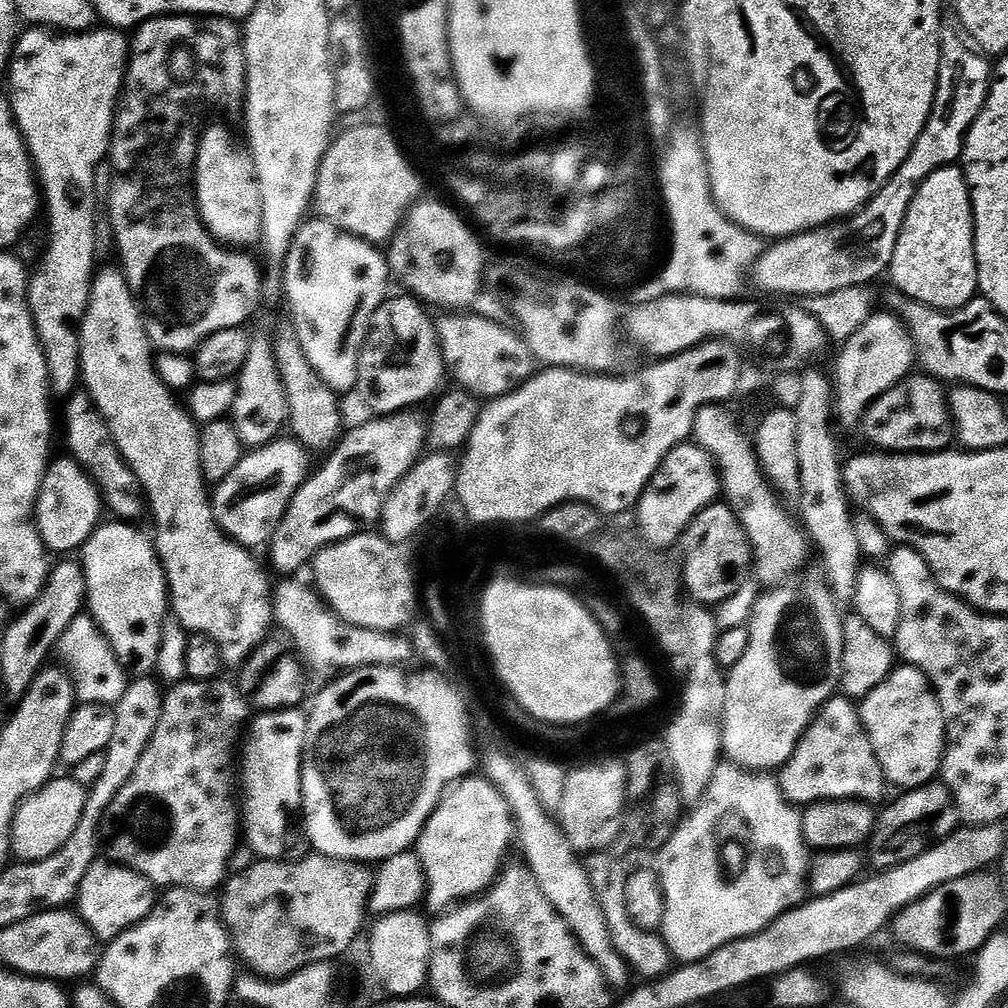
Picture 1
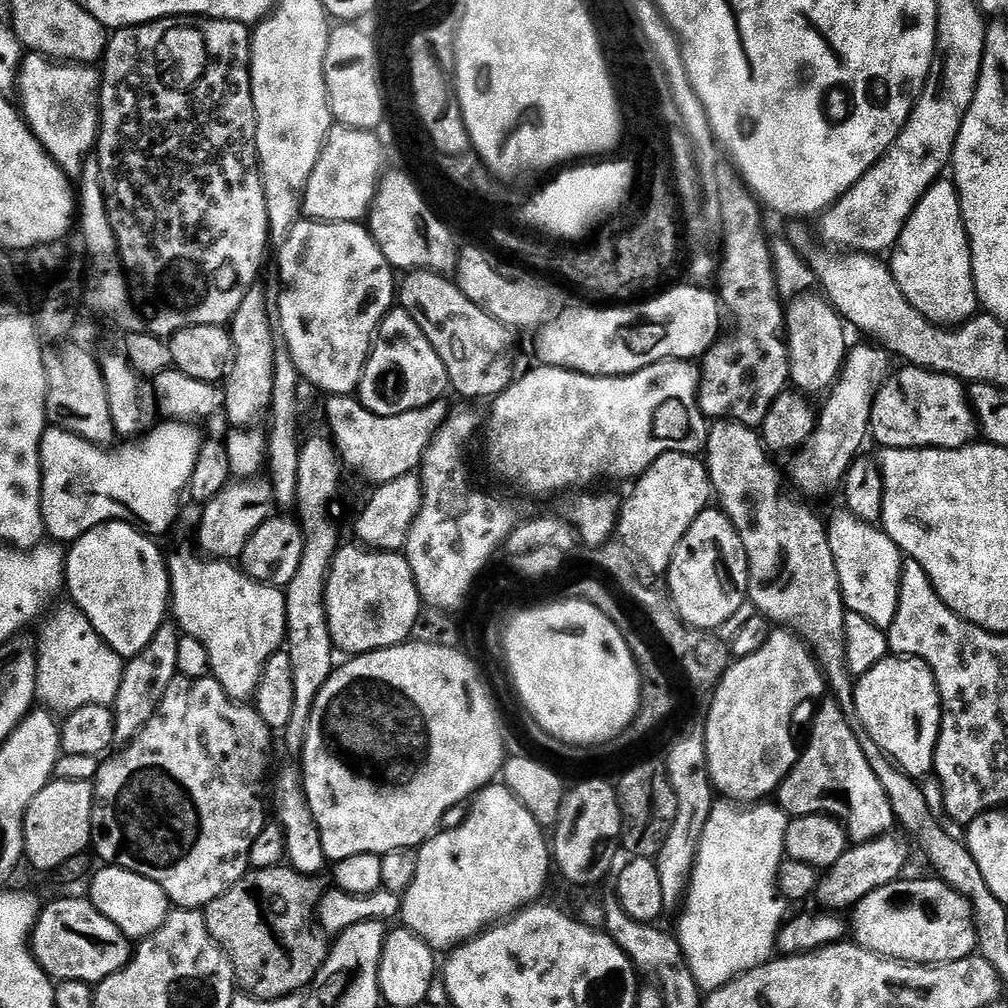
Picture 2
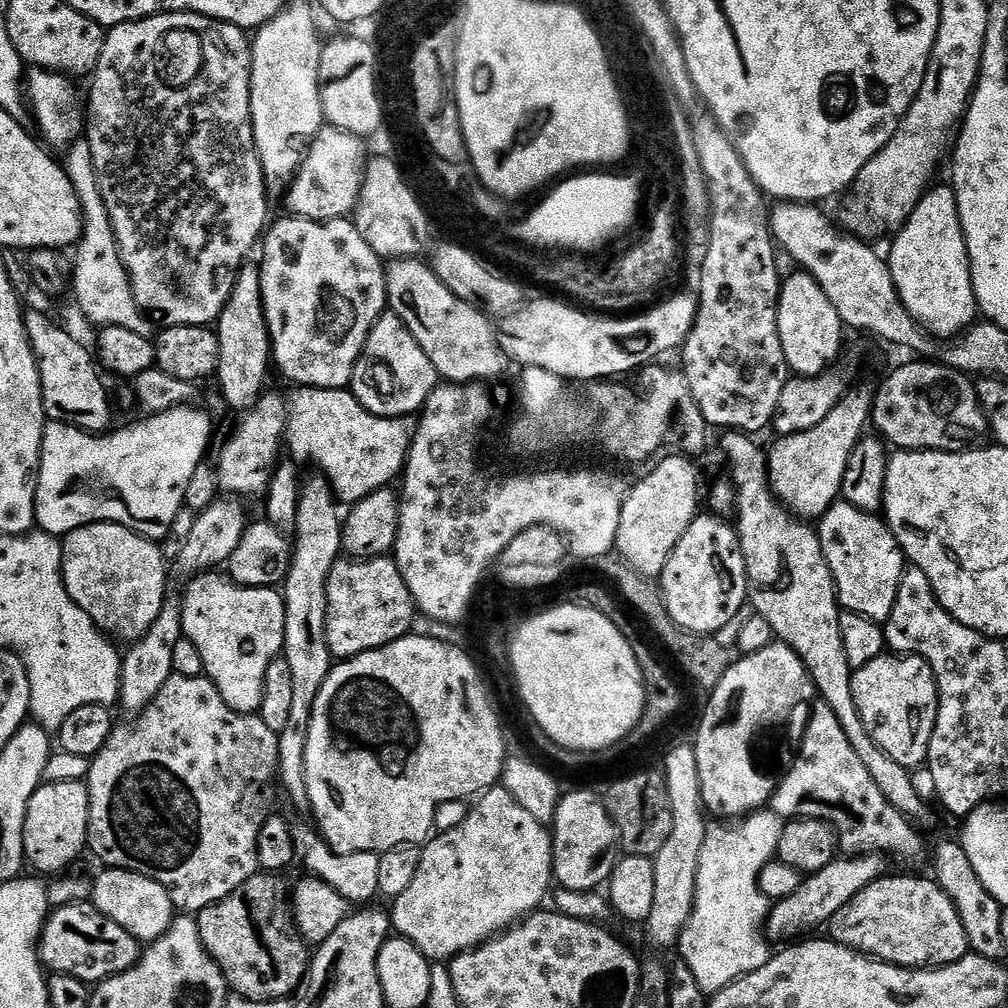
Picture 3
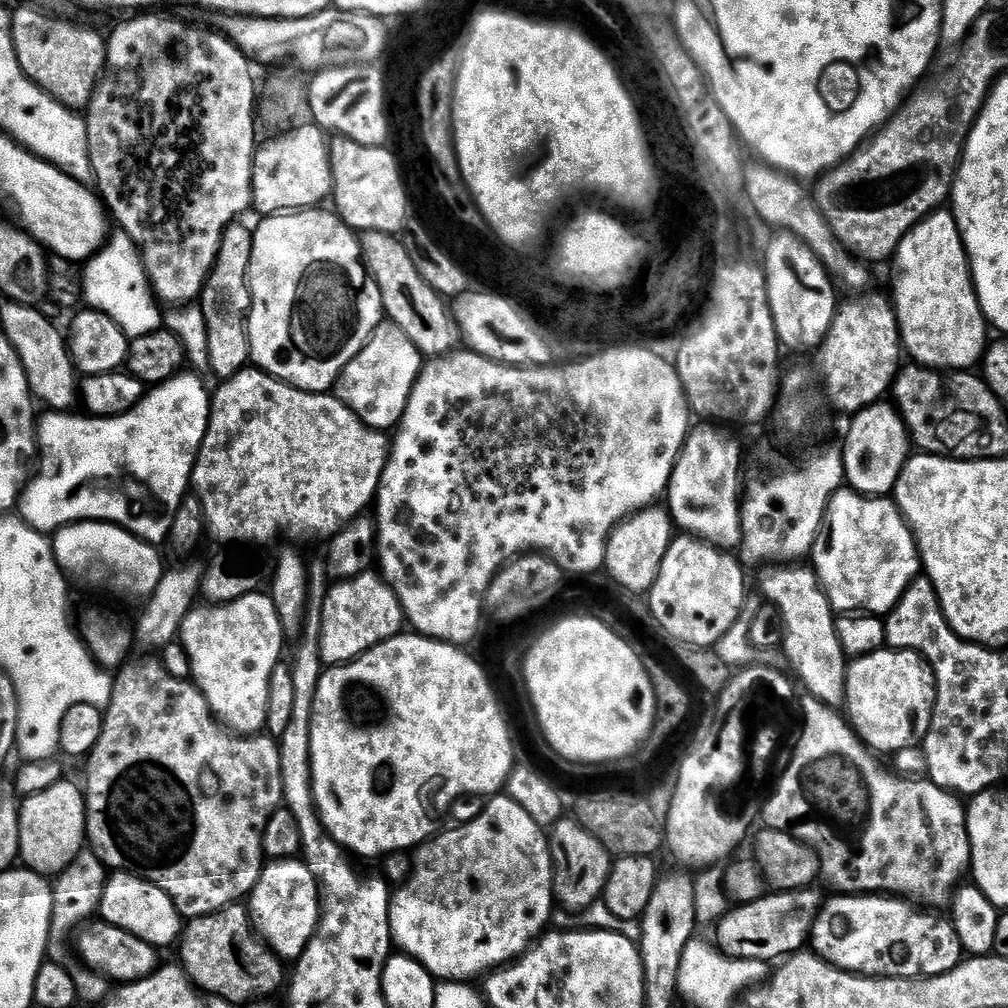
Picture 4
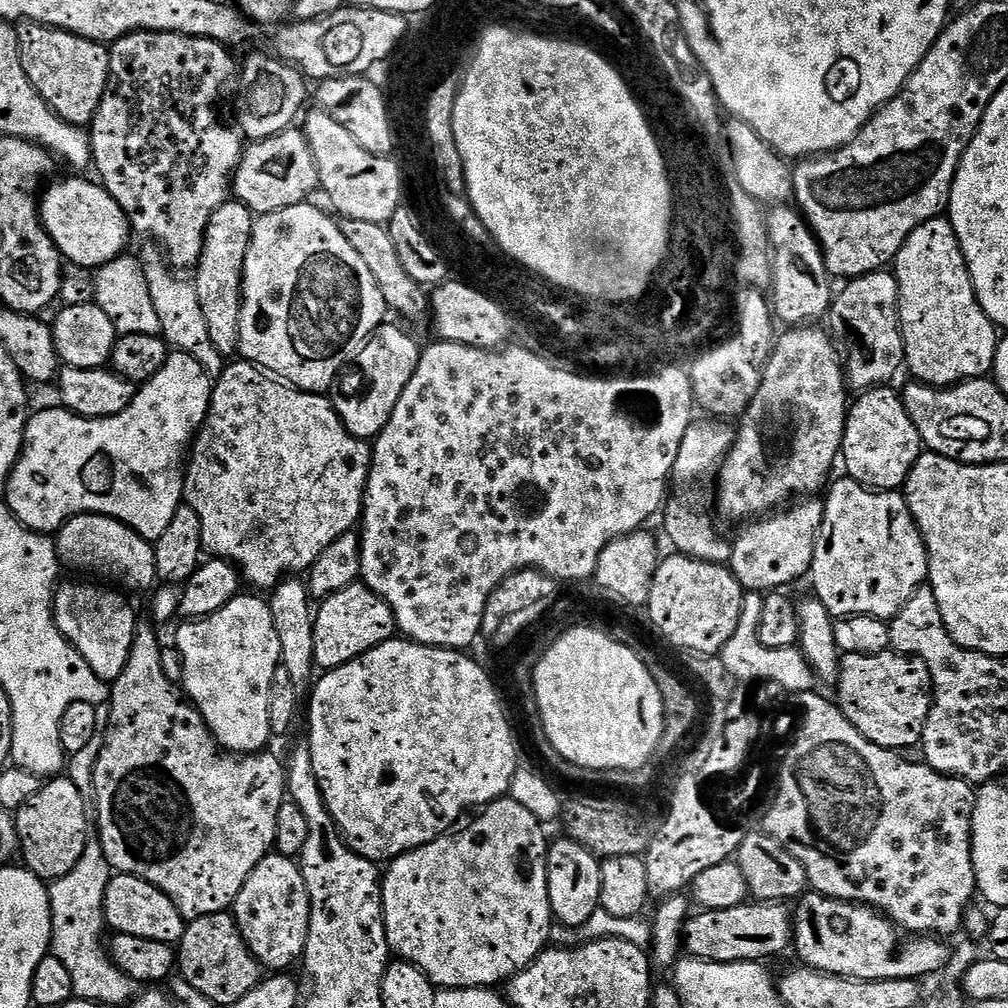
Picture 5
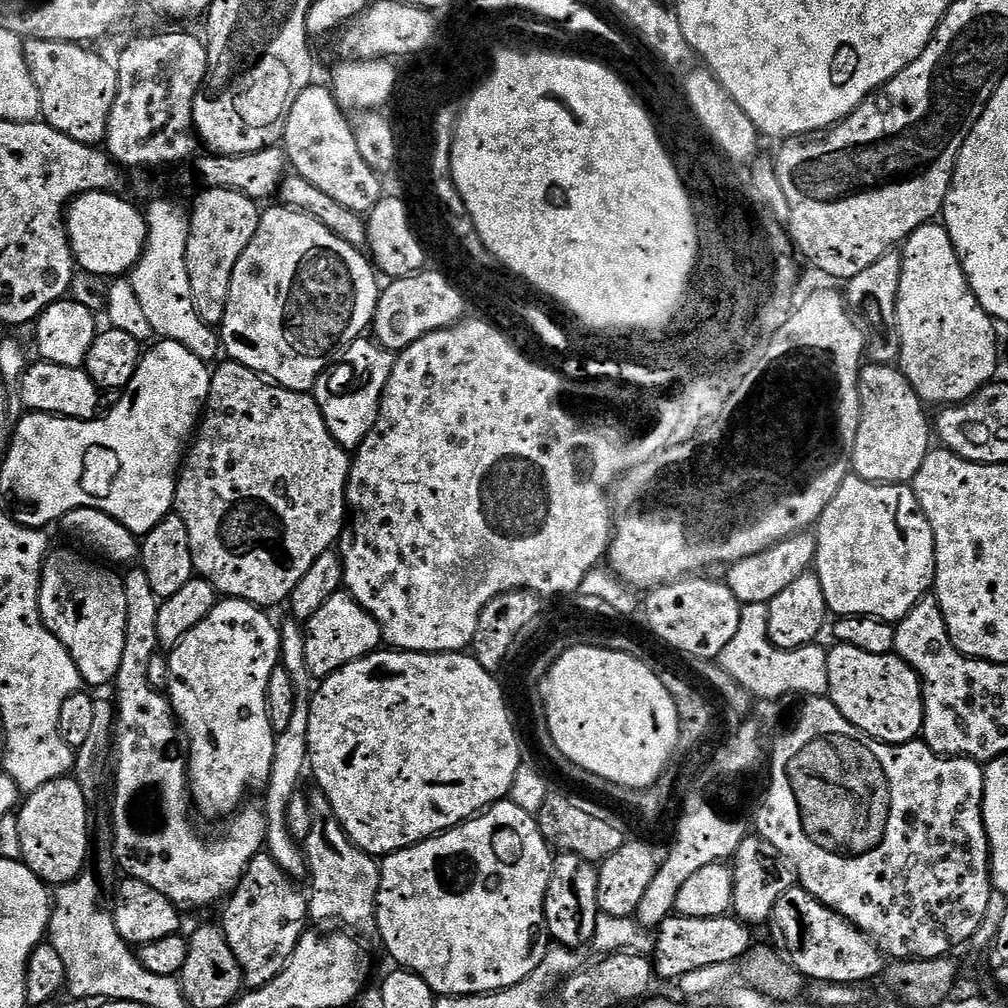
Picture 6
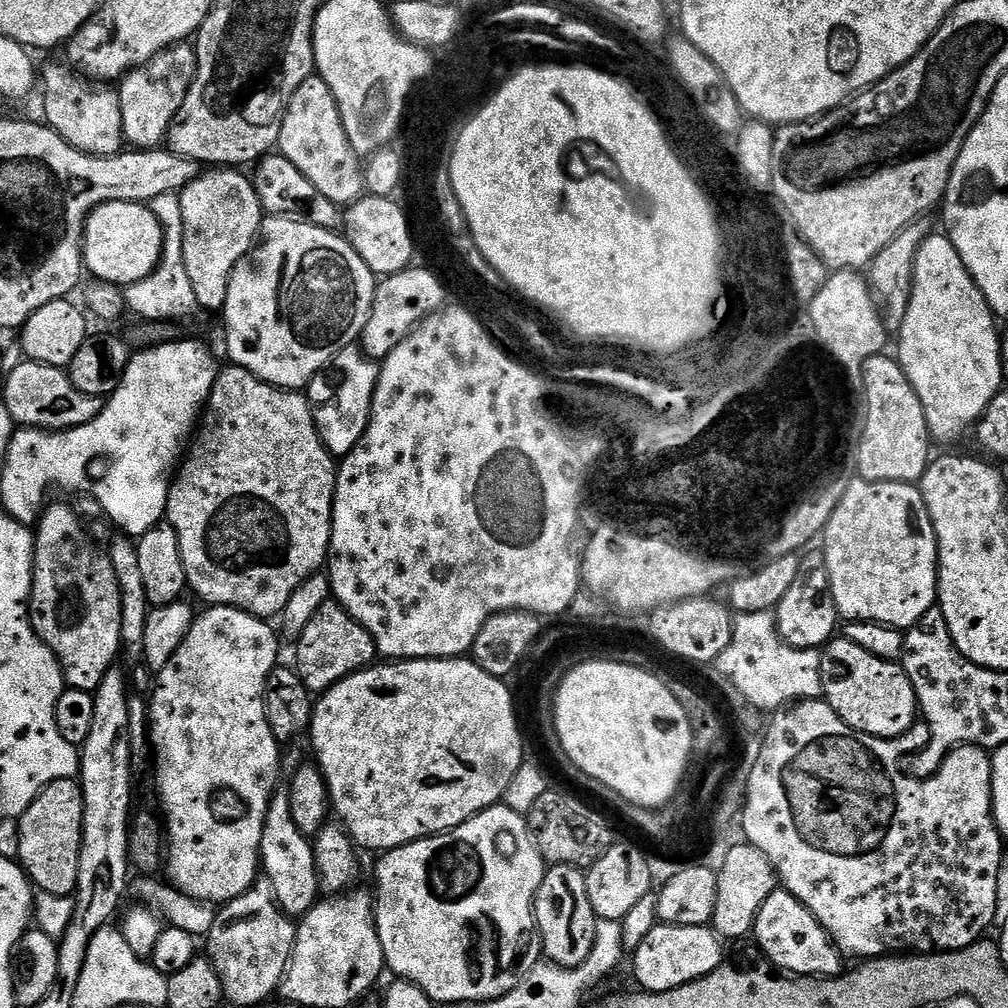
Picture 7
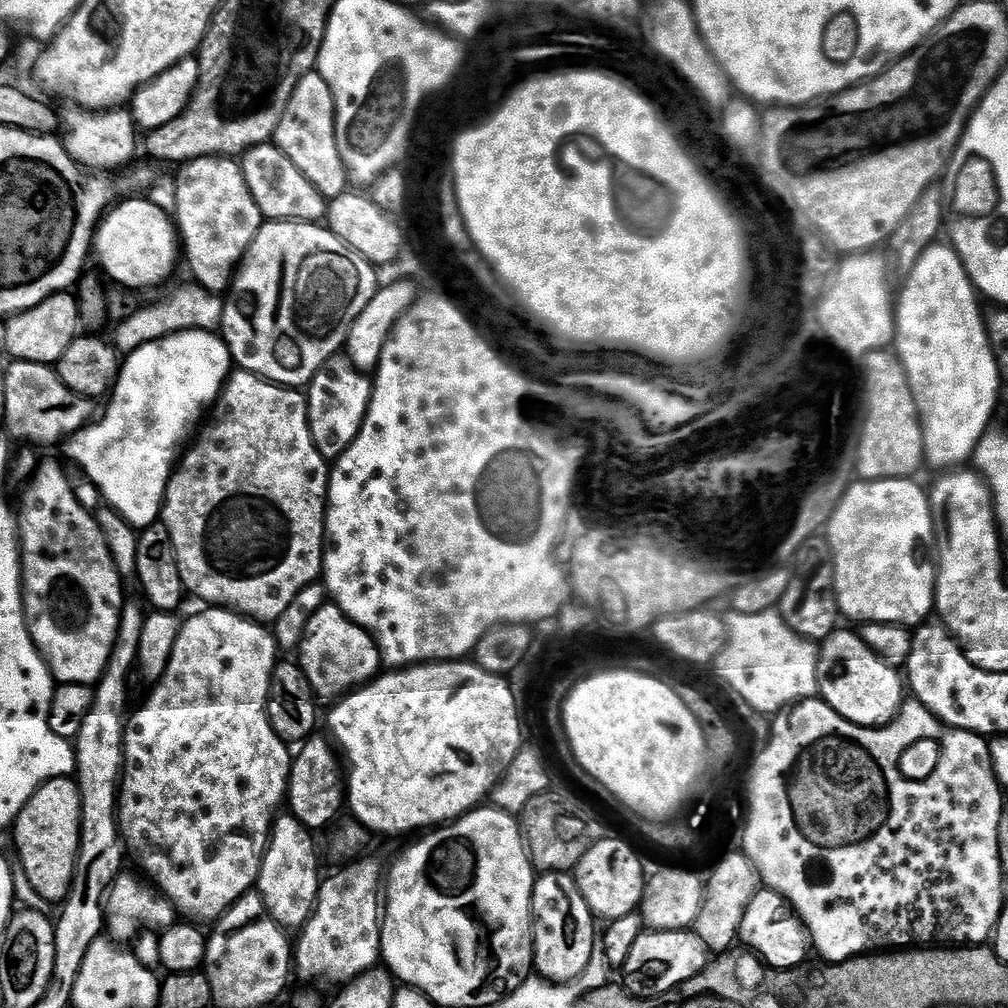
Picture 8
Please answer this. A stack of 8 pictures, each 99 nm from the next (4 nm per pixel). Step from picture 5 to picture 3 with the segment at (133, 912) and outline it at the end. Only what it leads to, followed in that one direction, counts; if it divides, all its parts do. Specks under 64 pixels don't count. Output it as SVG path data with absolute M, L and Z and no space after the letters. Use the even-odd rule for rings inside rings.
M108 868L102 871L100 877L95 877L92 887L91 903L96 911L106 914L122 930L126 930L135 940L151 942L165 936L172 926L174 909L168 889L137 872Z

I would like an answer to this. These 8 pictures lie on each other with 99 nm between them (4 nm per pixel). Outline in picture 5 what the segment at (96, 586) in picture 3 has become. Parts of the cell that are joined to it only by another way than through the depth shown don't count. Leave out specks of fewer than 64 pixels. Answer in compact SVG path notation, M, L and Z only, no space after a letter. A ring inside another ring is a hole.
M92 513L73 516L57 531L56 545L63 561L110 578L122 578L132 588L142 590L157 581L154 546L132 528L108 516Z

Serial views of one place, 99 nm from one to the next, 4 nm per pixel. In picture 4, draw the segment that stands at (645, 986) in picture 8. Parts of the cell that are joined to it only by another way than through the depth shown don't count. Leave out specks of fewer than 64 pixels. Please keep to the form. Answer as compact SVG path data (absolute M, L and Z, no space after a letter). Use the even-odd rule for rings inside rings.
M819 887L793 888L791 890L776 890L766 894L749 904L741 904L726 912L724 917L715 925L715 943L721 952L734 956L741 962L746 960L763 960L765 962L779 961L787 958L794 952L801 951L809 943L812 927L818 918L821 908L824 907L825 897L820 897Z

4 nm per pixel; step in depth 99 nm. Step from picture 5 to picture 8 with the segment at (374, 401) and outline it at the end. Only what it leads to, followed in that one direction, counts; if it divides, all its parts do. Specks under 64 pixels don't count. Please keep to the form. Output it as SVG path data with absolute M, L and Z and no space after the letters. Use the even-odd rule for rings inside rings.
M337 354L321 366L318 374L314 374L312 383L307 385L306 395L308 425L314 438L314 446L324 460L335 462L348 449L350 442L354 442L366 418L366 410L372 397L372 380L358 371L349 362L347 355Z

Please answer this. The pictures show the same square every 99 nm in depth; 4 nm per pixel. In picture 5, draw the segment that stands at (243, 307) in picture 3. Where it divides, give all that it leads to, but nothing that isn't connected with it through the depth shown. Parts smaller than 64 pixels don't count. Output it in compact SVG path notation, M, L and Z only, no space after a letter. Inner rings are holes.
M230 198L214 214L204 235L200 261L194 265L194 285L210 339L224 358L237 355L240 343L240 307L244 301L244 263L250 246L254 213L244 203Z

